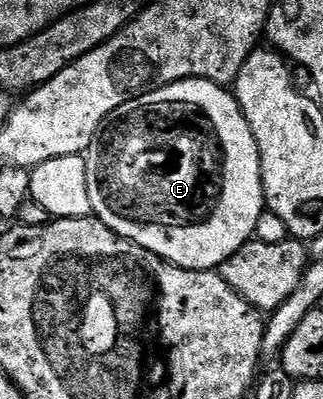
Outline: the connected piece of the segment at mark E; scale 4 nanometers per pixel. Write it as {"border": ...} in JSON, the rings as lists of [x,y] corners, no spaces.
{"border":[[[187,78],[172,82],[168,86],[157,86],[149,90],[147,94],[140,94],[131,102],[122,104],[101,126],[96,141],[88,147],[86,156],[89,160],[88,187],[90,188],[92,214],[118,236],[187,270],[216,270],[219,268],[225,260],[237,254],[255,235],[258,216],[262,216],[266,209],[262,168],[254,132],[250,132],[250,124],[238,104],[235,93],[228,86],[219,86],[217,82],[211,82],[205,78]]]}

